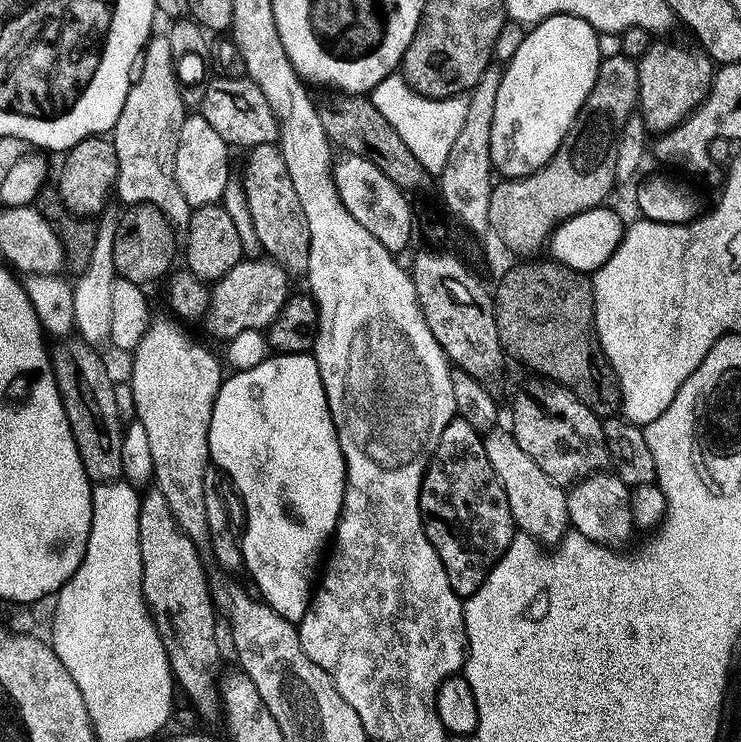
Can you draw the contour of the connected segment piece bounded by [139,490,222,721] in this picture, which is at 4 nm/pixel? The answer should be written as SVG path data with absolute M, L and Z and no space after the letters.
M152 490L152 493L147 497L143 497L140 505L140 548L141 548L141 562L143 564L143 601L147 604L147 609L151 615L153 623L164 641L165 650L168 652L169 666L172 668L172 674L175 677L175 683L178 685L179 691L185 692L188 695L190 703L196 707L196 712L204 720L219 721L222 716L222 705L220 702L220 689L218 687L218 676L215 676L216 663L220 660L220 648L216 645L216 620L218 621L218 612L212 602L212 593L210 591L210 583L204 577L204 564L200 561L201 549L194 543L191 538L186 535L183 528L176 522L176 517L172 515L172 511L168 509L168 503L164 501L164 496L159 490Z

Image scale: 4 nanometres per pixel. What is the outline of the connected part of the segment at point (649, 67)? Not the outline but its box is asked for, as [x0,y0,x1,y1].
[639,38,714,134]

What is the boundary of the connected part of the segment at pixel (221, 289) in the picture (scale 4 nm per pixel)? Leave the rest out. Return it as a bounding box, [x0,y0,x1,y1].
[206,258,290,338]

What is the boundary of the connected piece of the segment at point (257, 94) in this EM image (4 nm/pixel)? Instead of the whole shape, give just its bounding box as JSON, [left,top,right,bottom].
[198,78,280,150]

